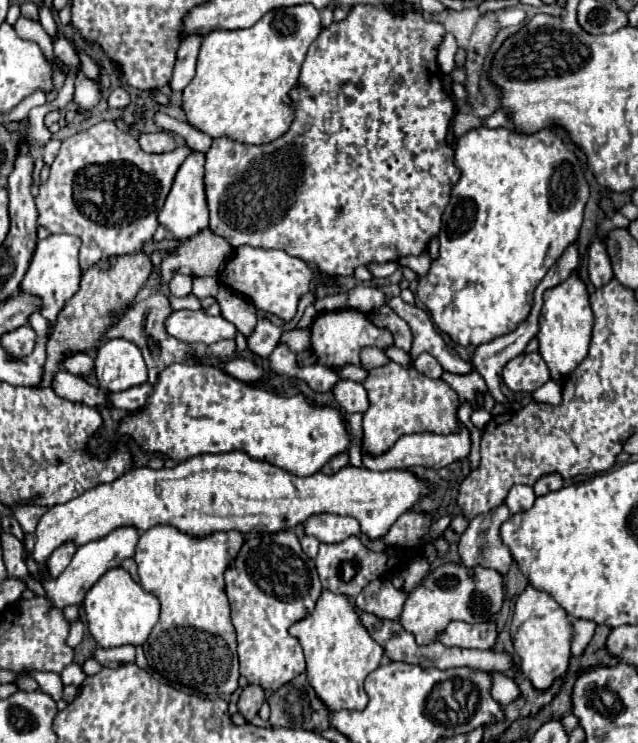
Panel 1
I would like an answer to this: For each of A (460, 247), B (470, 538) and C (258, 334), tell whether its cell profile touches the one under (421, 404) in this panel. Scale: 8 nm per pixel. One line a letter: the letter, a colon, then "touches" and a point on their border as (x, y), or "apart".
A: apart
B: apart
C: apart

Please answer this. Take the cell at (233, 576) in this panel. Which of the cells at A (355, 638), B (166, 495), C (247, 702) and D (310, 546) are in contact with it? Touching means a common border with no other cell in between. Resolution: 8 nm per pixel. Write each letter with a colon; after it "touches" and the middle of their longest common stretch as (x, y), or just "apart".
A: touches (296, 638)
B: touches (268, 532)
C: touches (257, 685)
D: touches (304, 551)

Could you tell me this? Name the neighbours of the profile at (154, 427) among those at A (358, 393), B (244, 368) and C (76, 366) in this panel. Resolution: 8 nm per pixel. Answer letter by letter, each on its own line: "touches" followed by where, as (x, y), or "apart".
A: touches (342, 410)
B: touches (235, 377)
C: apart

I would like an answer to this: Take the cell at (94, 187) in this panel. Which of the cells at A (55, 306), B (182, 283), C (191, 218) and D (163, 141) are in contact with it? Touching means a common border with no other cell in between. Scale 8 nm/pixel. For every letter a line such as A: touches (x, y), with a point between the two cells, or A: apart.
A: touches (78, 248)
B: apart
C: touches (170, 188)
D: touches (153, 152)

